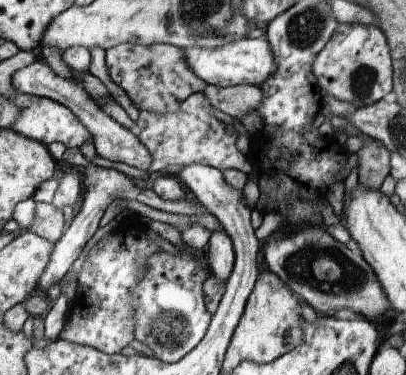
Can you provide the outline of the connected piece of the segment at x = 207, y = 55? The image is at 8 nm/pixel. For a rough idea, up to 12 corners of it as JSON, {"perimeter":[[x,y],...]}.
{"perimeter":[[267,39],[188,48],[207,84],[260,86],[276,70]]}

